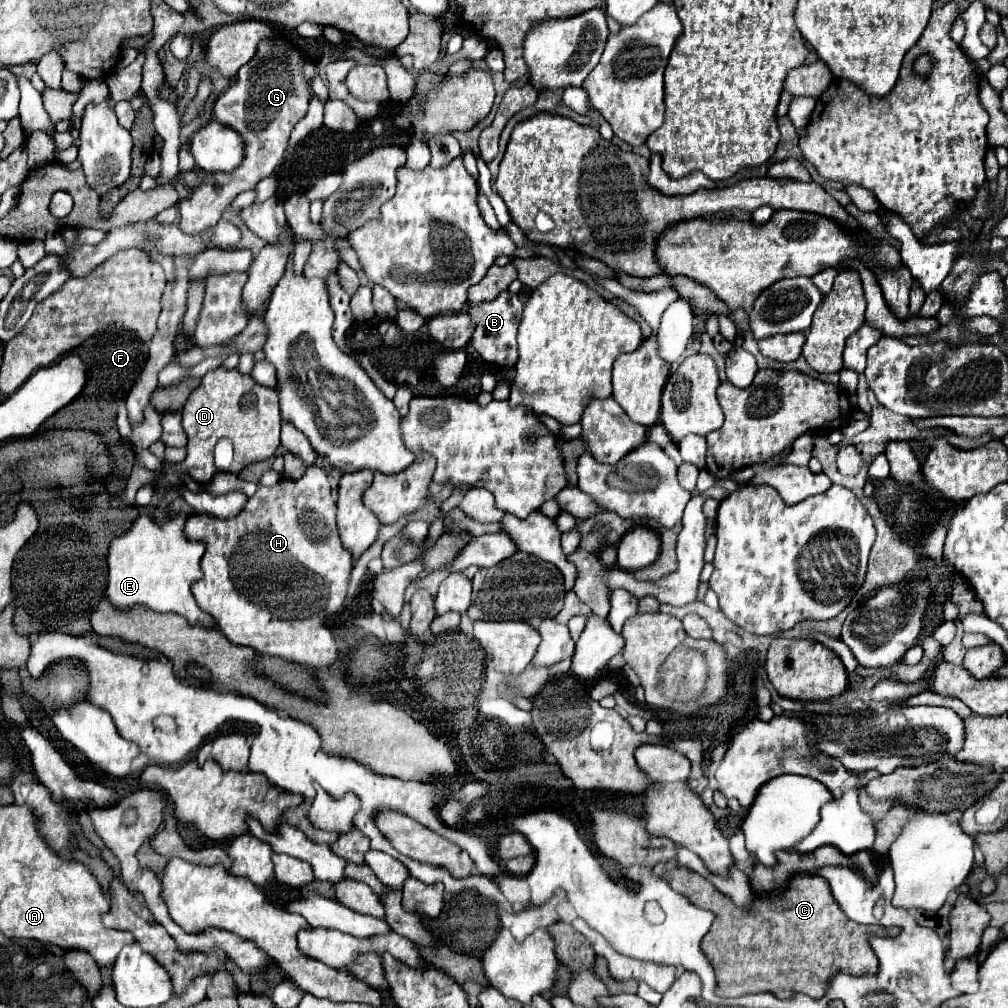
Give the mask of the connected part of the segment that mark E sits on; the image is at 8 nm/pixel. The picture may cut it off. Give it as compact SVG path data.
M184 501L172 505L174 517L166 525L156 525L148 513L142 513L132 529L110 543L108 551L108 599L120 609L128 611L132 607L146 607L156 613L176 613L188 619L190 625L200 623L206 629L214 629L214 619L204 613L190 591L192 583L200 579L200 557L204 555L204 545L200 541L188 541L182 535L182 523L194 509Z

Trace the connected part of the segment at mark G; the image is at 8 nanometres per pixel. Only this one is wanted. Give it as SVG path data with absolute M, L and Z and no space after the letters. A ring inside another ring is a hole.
M282 35L274 41L262 41L250 65L240 69L234 83L214 103L214 119L242 135L244 159L232 173L202 173L204 179L200 185L192 189L186 199L182 199L184 209L180 209L178 225L184 233L200 233L210 225L216 225L222 211L238 193L254 189L260 179L274 173L274 169L282 163L294 125L308 111L310 97L312 89L302 77L302 55L298 47Z

